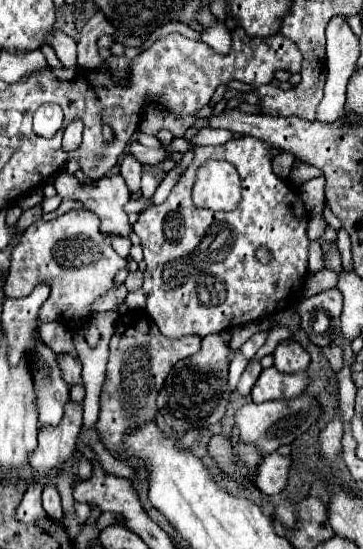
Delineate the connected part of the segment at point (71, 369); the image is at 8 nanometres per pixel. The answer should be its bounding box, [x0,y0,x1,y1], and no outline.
[58,354,82,386]

